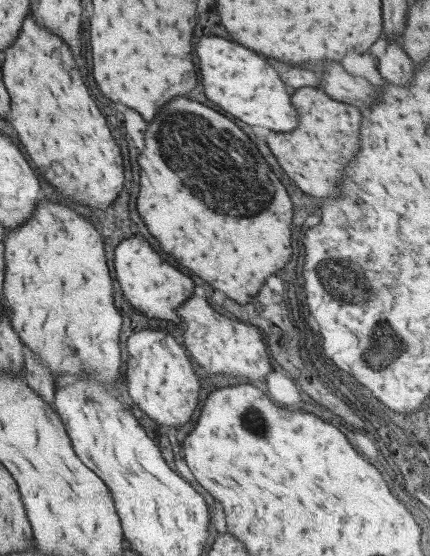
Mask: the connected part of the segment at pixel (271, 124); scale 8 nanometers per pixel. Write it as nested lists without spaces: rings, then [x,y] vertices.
[[[214,36],[200,38],[194,52],[206,98],[218,104],[222,110],[250,126],[262,126],[276,132],[288,132],[298,126],[298,112],[292,108],[290,92],[286,92],[286,84],[266,58],[236,42]]]

